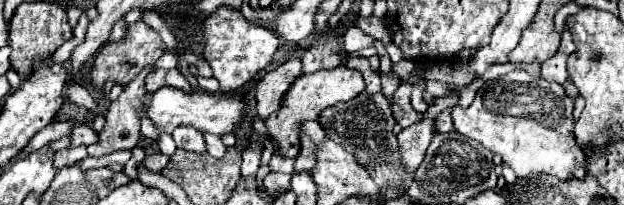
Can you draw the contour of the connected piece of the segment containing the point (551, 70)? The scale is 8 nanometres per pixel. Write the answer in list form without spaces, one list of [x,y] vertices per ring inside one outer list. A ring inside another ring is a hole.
[[[565,24],[565,28],[563,28],[563,33],[561,34],[561,46],[559,46],[557,54],[541,64],[543,78],[547,78],[547,81],[550,82],[564,84],[569,78],[567,60],[571,56],[571,52],[575,52],[575,44],[573,44],[571,32],[569,32],[569,28]]]

